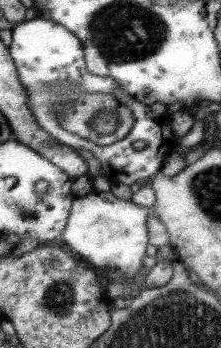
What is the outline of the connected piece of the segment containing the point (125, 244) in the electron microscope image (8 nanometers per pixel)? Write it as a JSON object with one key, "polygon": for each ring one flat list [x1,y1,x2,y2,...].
{"polygon":[[94,191,76,199,75,205,71,209,71,217,68,218,67,226,64,228,61,243,69,246,69,250,76,253,86,263,90,263,94,267,104,267,104,269,117,271,121,277,118,280,129,281,134,280,134,277,137,277,136,280,138,280,136,273,142,272,142,267,144,267,142,259,144,259,146,247,148,247,148,232,150,231,147,226,148,218,149,209,147,207,118,198,111,192,99,193]]}

